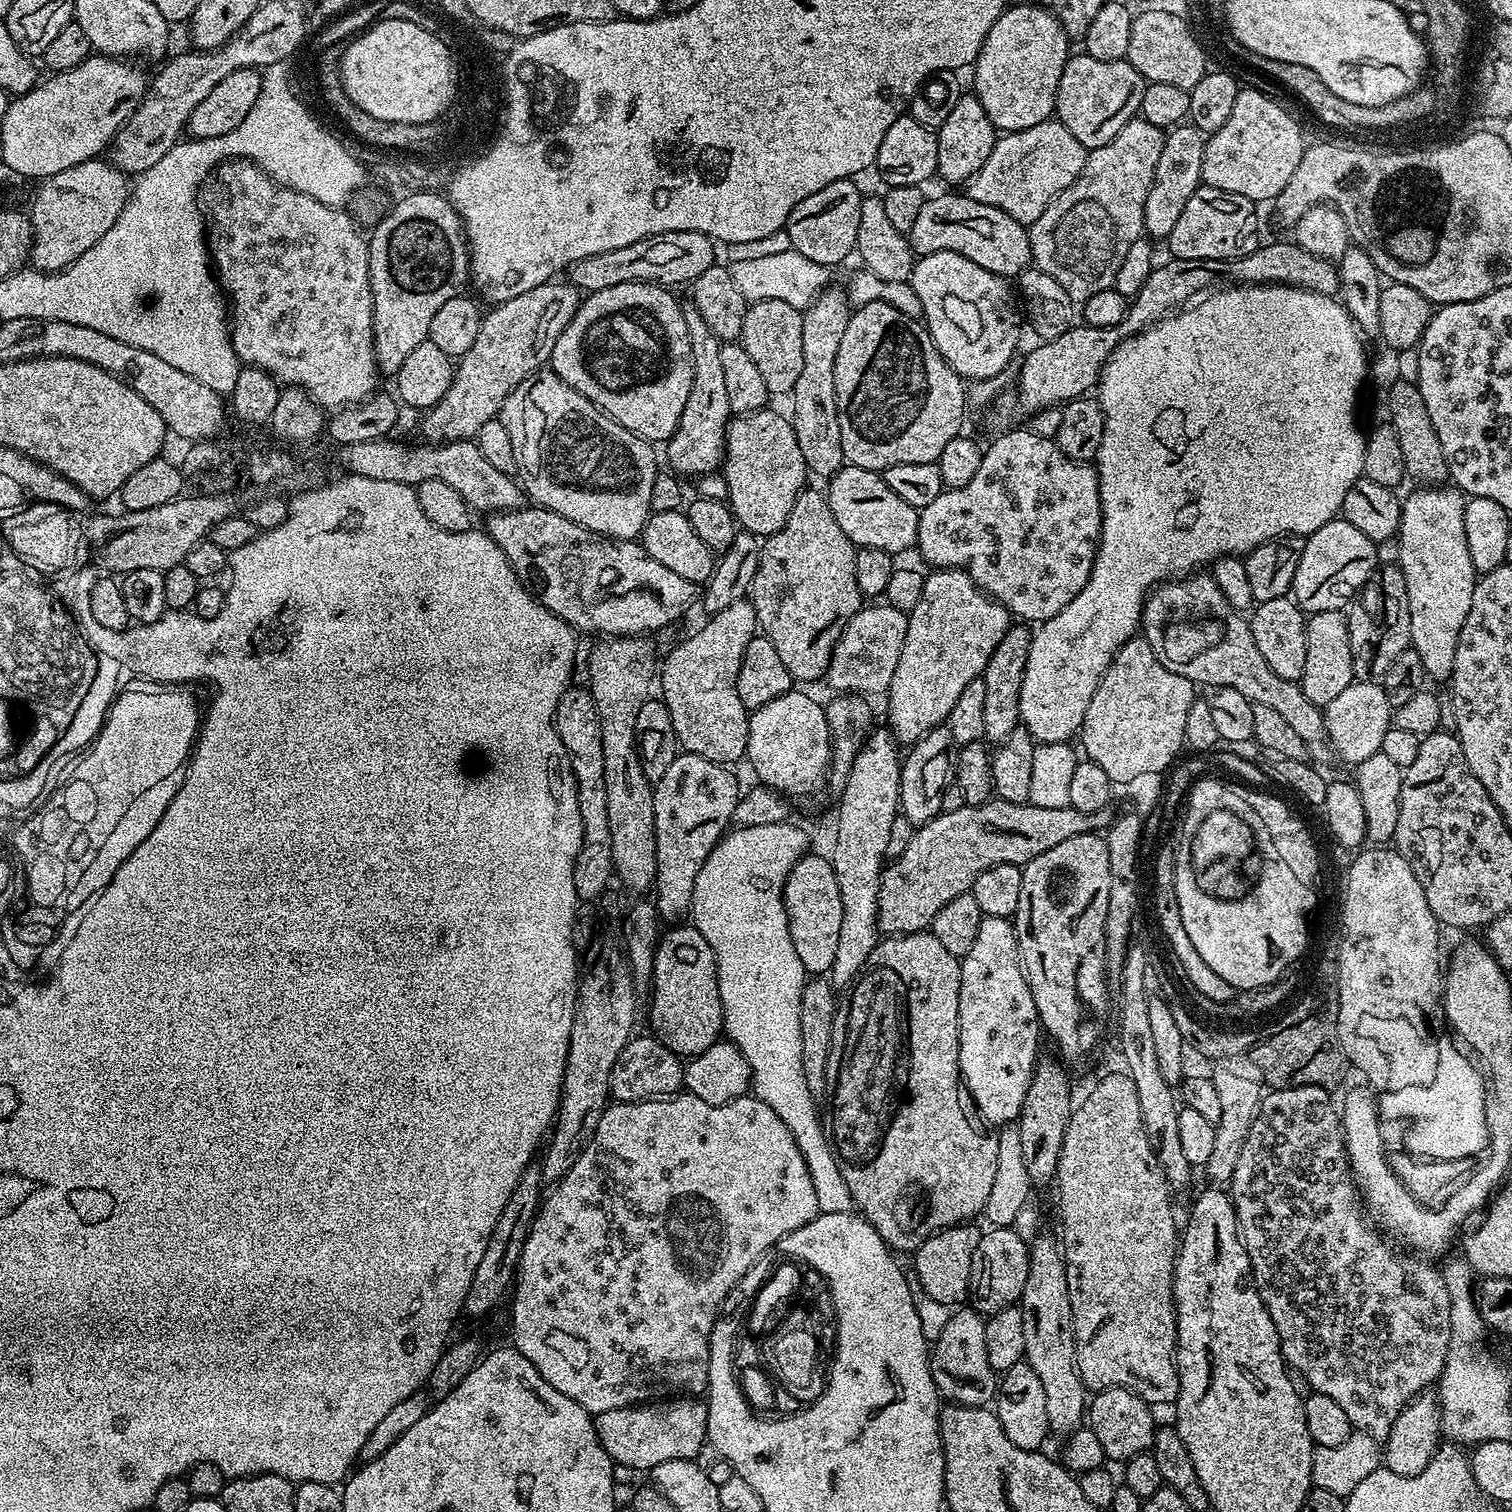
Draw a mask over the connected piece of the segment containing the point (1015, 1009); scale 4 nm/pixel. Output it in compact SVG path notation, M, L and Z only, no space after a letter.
M986 916L981 919L978 926L978 938L974 938L974 944L970 950L962 957L960 962L960 997L958 998L958 1018L960 1019L960 1074L964 1078L964 1085L968 1088L968 1093L972 1095L972 1100L976 1104L976 1111L989 1125L1008 1126L1020 1115L1020 1107L1026 1098L1026 1090L1030 1086L1032 1071L1036 1069L1036 1062L1040 1048L1040 1036L1042 1029L1040 1026L1040 1015L1034 1006L1034 998L1030 994L1030 986L1024 977L1024 968L1020 965L1020 947L1016 941L1016 925L1009 918L994 918Z

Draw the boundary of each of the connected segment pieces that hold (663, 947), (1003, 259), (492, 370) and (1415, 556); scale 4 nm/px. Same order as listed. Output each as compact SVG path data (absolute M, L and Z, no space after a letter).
M672 926L668 933L659 937L656 953L654 954L654 970L652 971L652 986L650 989L650 1001L652 1000L652 1009L649 1010L648 1016L652 1019L651 1035L662 1042L662 1046L666 1046L670 1051L681 1058L691 1058L702 1054L702 1050L710 1050L710 1046L714 1046L721 1039L724 1025L726 1023L722 1014L722 998L719 997L719 978L716 976L716 960L714 950L710 950L710 942L706 942L706 938L702 938L702 934L695 926L687 926L688 928L676 928L680 926Z
M967 194L925 199L922 211L914 221L914 228L906 235L917 257L950 250L954 254L962 254L962 258L970 258L970 262L978 262L978 266L984 270L1005 278L1019 277L1032 264L1027 227L1010 218L1010 214L972 200Z
M560 282L534 286L534 290L526 290L526 294L518 294L518 298L510 298L510 302L489 307L483 313L478 326L478 338L474 338L474 346L470 346L470 350L466 350L466 354L459 357L452 373L450 390L446 390L444 397L431 410L425 411L419 421L418 428L424 431L425 441L472 440L483 423L499 417L500 408L506 397L512 393L512 388L549 363L557 338L570 322L570 318L574 318L574 314L580 309L582 299L580 289L571 282L556 283Z
M1420 486L1417 489L1417 492L1412 492L1408 497L1406 495L1403 497L1402 507L1400 509L1400 531L1398 533L1400 542L1399 567L1404 569L1406 594L1410 602L1410 634L1412 635L1410 647L1422 658L1422 666L1424 667L1425 673L1431 679L1433 676L1436 680L1447 681L1454 666L1454 654L1458 650L1458 634L1462 630L1462 622L1466 622L1466 614L1470 614L1470 598L1474 598L1474 586L1478 579L1478 573L1474 570L1474 562L1470 560L1470 549L1466 546L1466 526L1464 525L1465 497L1452 486Z

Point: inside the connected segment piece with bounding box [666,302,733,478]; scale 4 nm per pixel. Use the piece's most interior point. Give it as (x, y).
(696, 447)

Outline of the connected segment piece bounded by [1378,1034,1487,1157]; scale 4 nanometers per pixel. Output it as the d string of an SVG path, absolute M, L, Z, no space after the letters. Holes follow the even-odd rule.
M1442 1034L1437 1037L1439 1044L1431 1080L1389 1084L1378 1098L1383 1119L1416 1125L1411 1137L1405 1140L1407 1149L1412 1153L1423 1153L1425 1156L1460 1156L1484 1146L1486 1080L1481 1071L1478 1068L1476 1070L1471 1062L1455 1049L1457 1041L1451 1035L1448 1036ZM1428 1116L1444 1116L1444 1128L1428 1128L1432 1124Z

